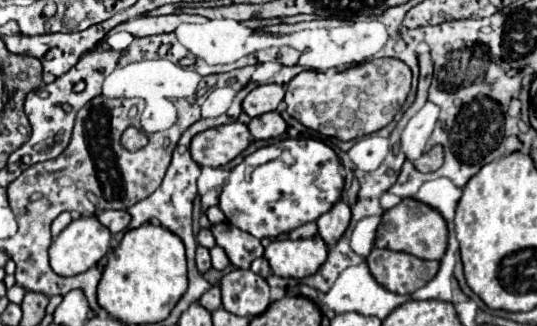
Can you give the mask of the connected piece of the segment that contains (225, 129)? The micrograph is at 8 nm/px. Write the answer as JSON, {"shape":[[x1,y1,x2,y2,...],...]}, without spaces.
{"shape":[[234,121,198,133,192,139,190,151,192,151,192,159,198,165,222,167,230,163,234,157,238,157,250,145,250,141,252,137,248,127,240,121]]}

